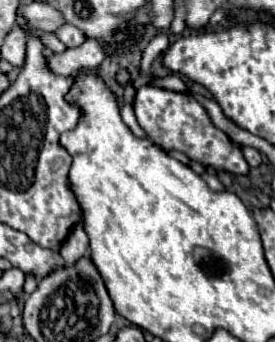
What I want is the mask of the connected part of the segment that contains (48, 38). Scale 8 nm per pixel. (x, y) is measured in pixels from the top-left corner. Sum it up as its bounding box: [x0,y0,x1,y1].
[41,33,67,53]

